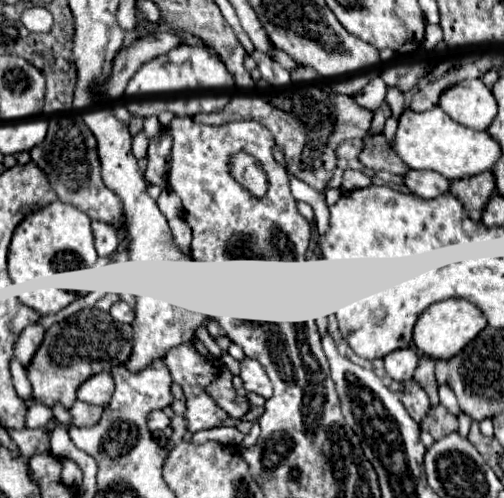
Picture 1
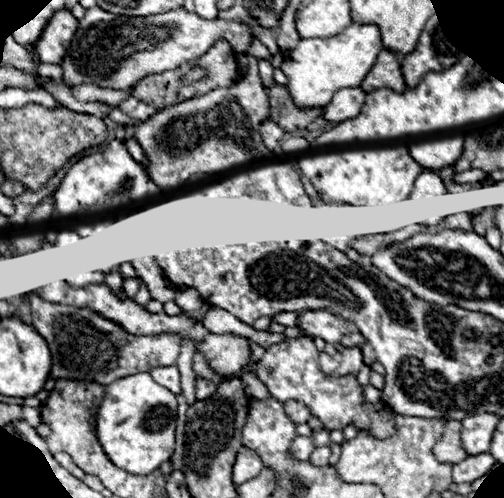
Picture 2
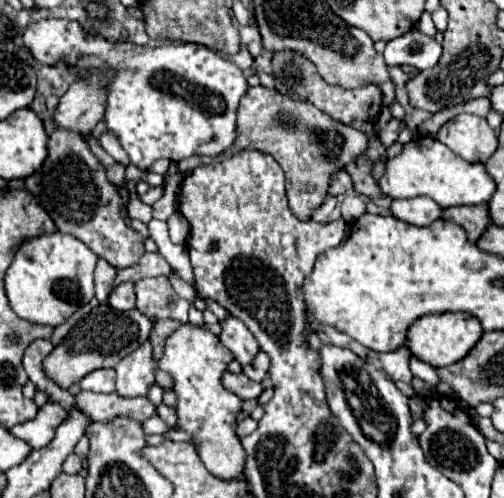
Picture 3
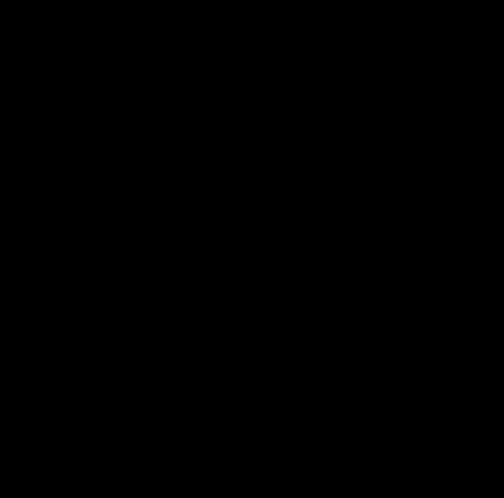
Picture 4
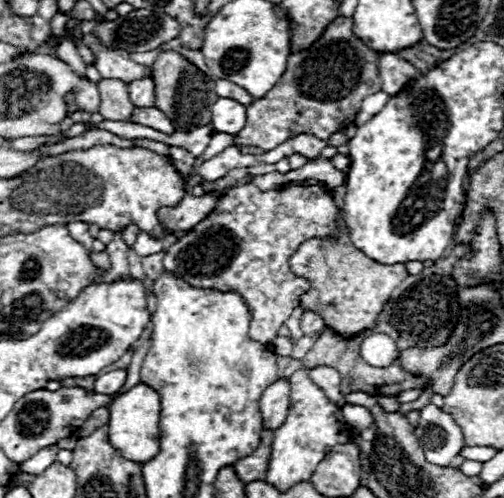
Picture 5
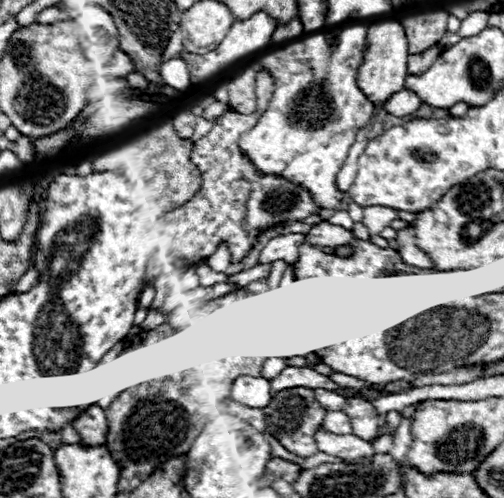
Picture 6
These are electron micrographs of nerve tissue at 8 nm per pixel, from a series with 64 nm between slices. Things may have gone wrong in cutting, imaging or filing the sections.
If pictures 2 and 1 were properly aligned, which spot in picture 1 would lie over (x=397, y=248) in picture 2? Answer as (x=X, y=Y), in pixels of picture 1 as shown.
(x=353, y=369)

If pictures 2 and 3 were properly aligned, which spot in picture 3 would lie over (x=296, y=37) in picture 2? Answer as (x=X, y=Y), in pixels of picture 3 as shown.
(x=437, y=134)

